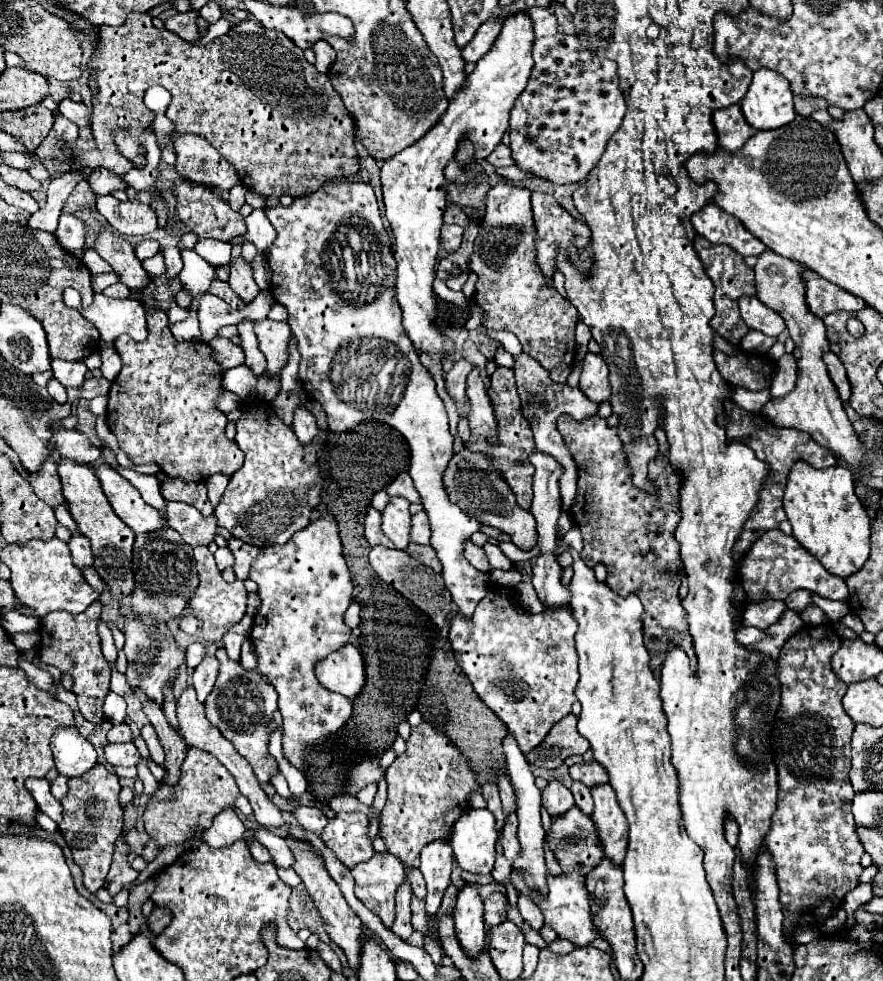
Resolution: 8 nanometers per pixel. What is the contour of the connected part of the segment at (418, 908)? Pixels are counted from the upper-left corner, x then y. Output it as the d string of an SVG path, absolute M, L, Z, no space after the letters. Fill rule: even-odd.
M417 897L411 899L411 925L413 925L413 929L421 931L423 935L429 929L429 919L425 917L425 903L417 901Z

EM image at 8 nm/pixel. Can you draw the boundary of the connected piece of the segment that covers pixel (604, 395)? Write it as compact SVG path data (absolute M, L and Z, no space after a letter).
M587 353L585 355L579 389L593 403L603 403L603 401L607 401L611 397L609 371L607 371L607 363L603 361L601 355L595 355L595 353Z

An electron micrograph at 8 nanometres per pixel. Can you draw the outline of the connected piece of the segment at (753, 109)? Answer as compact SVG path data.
M759 69L753 73L749 91L741 101L741 111L745 121L759 131L791 123L795 119L795 109L789 81L781 79L777 73Z

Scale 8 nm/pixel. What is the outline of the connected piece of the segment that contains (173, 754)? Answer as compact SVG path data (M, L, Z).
M143 705L143 711L145 715L149 717L155 733L157 733L157 739L165 751L165 761L163 761L163 769L165 769L165 779L163 783L167 785L175 785L179 781L179 767L181 767L181 761L185 757L185 751L187 751L187 745L183 741L181 735L177 735L171 725L167 723L165 719L165 713L163 713L163 707L157 709L157 705Z

